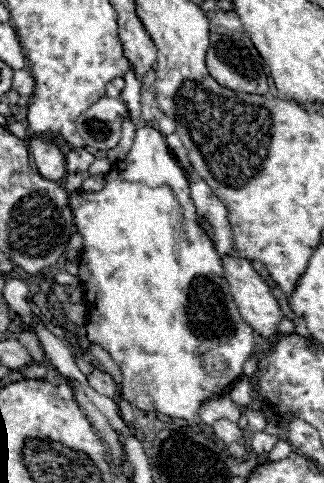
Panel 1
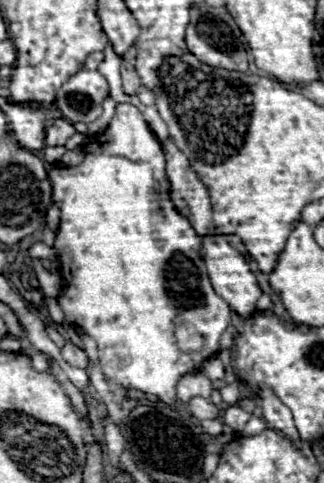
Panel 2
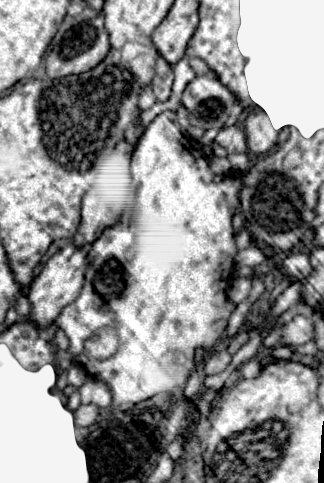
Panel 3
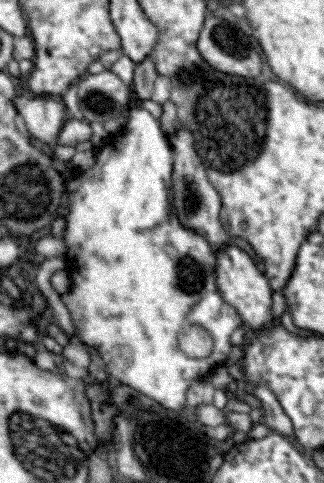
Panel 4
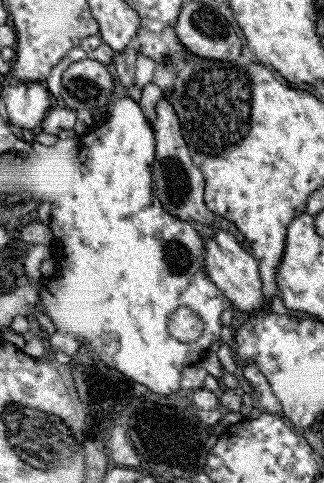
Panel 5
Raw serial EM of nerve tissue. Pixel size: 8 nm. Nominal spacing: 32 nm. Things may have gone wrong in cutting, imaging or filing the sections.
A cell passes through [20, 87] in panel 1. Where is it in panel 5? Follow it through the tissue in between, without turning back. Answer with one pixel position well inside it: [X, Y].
[6, 36]

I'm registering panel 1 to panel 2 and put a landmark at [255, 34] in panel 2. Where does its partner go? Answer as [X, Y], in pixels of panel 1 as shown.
[273, 57]

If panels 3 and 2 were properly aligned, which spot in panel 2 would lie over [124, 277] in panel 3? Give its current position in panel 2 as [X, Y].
[166, 270]

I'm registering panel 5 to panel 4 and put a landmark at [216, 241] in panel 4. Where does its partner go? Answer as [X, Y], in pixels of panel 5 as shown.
[203, 224]

